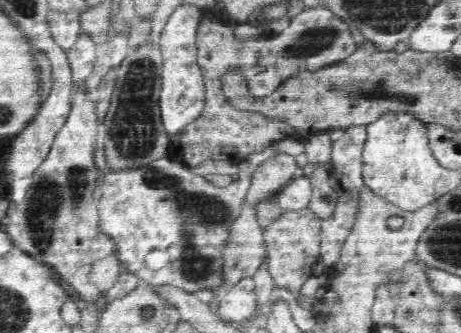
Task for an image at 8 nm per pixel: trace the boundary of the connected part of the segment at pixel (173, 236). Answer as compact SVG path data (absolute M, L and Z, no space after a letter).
M288 139L278 141L275 145L266 147L263 151L249 154L241 161L242 168L234 182L228 187L215 187L204 175L193 173L187 165L169 157L156 159L148 166L117 170L106 170L103 173L101 198L97 200L99 212L99 228L103 234L113 238L116 243L117 258L123 269L135 274L140 283L151 285L171 285L185 291L194 293L221 283L223 271L223 247L228 240L229 229L233 221L239 217L245 203L246 195L251 186L251 175L259 165L273 157L277 152L287 153L292 156L304 152L305 140Z

